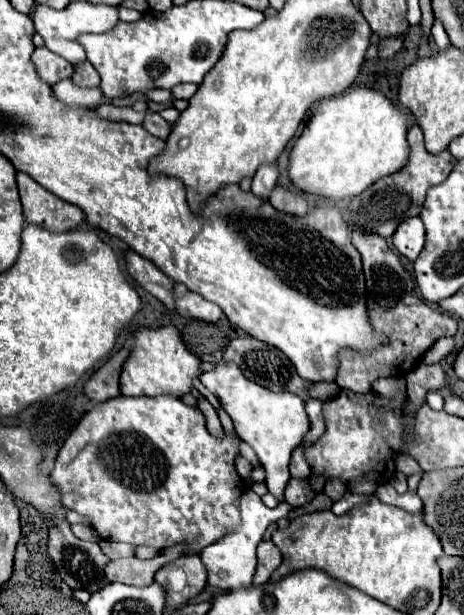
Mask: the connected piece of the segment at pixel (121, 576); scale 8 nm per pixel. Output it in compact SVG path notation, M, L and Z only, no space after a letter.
M183 544L167 548L165 554L153 558L153 560L139 560L139 558L117 558L111 560L111 564L105 567L105 577L108 582L131 584L131 586L147 586L155 582L155 572L167 564L169 560L175 560L185 550Z

